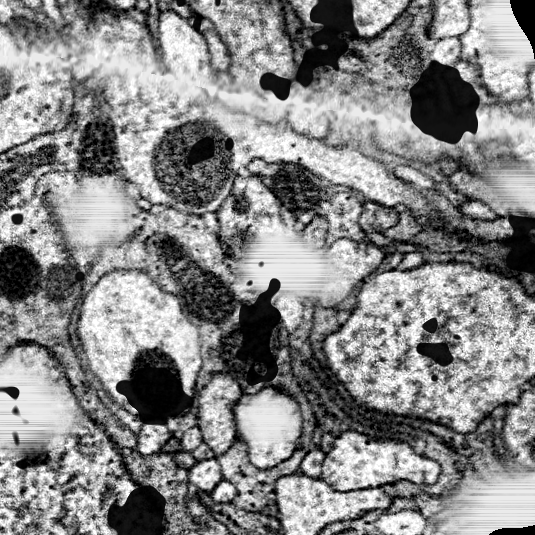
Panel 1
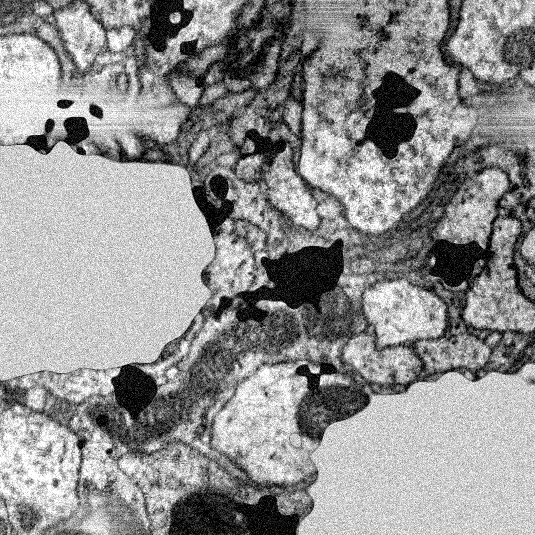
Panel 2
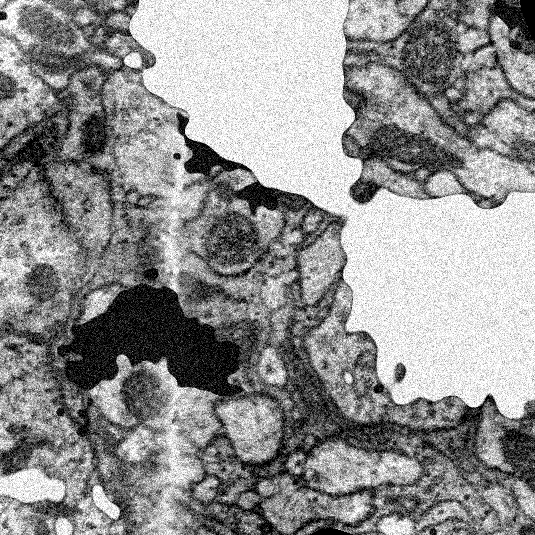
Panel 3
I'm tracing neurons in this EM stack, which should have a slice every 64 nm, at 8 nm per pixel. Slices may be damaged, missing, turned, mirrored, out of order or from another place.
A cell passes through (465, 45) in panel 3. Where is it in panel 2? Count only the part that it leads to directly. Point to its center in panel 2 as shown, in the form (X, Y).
(119, 40)

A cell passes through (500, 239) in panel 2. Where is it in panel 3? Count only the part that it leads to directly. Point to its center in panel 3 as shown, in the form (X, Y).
(287, 504)

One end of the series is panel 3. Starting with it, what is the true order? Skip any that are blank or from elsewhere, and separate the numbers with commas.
3, 1, 2

